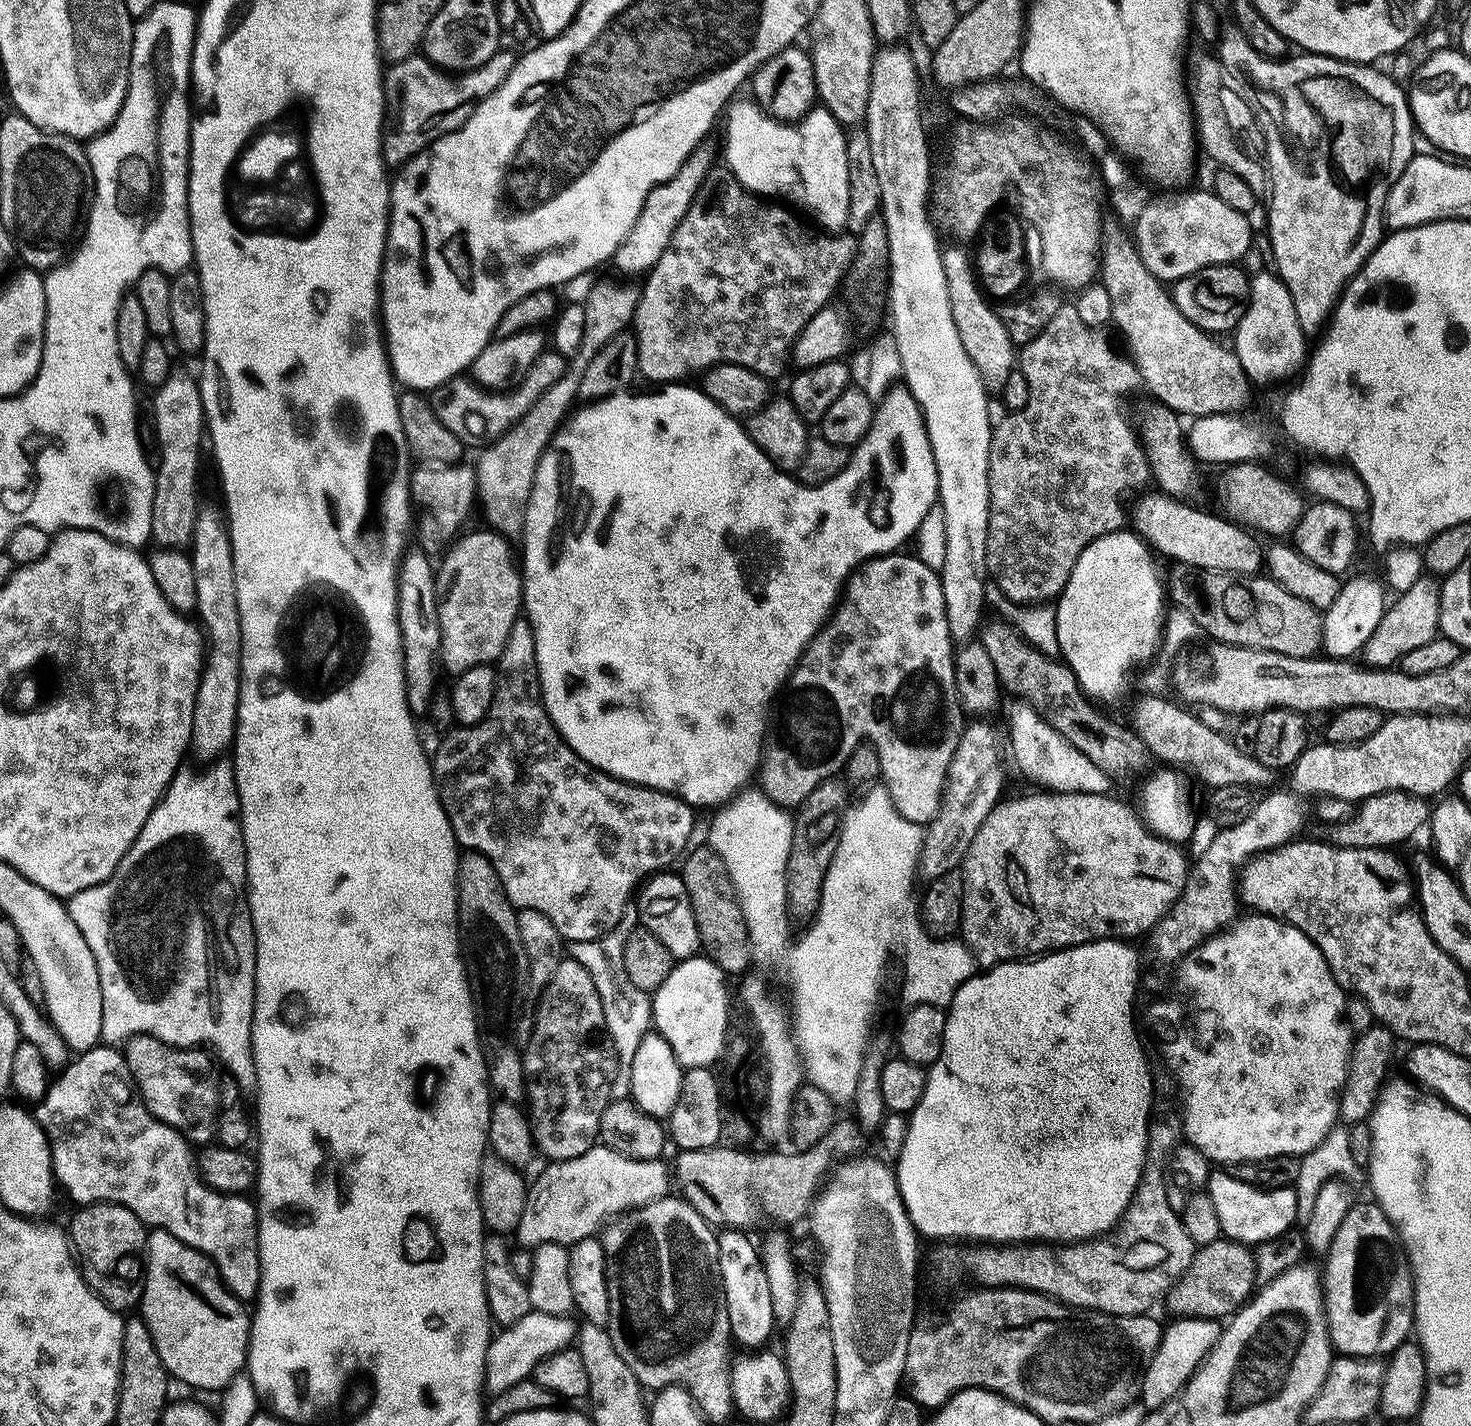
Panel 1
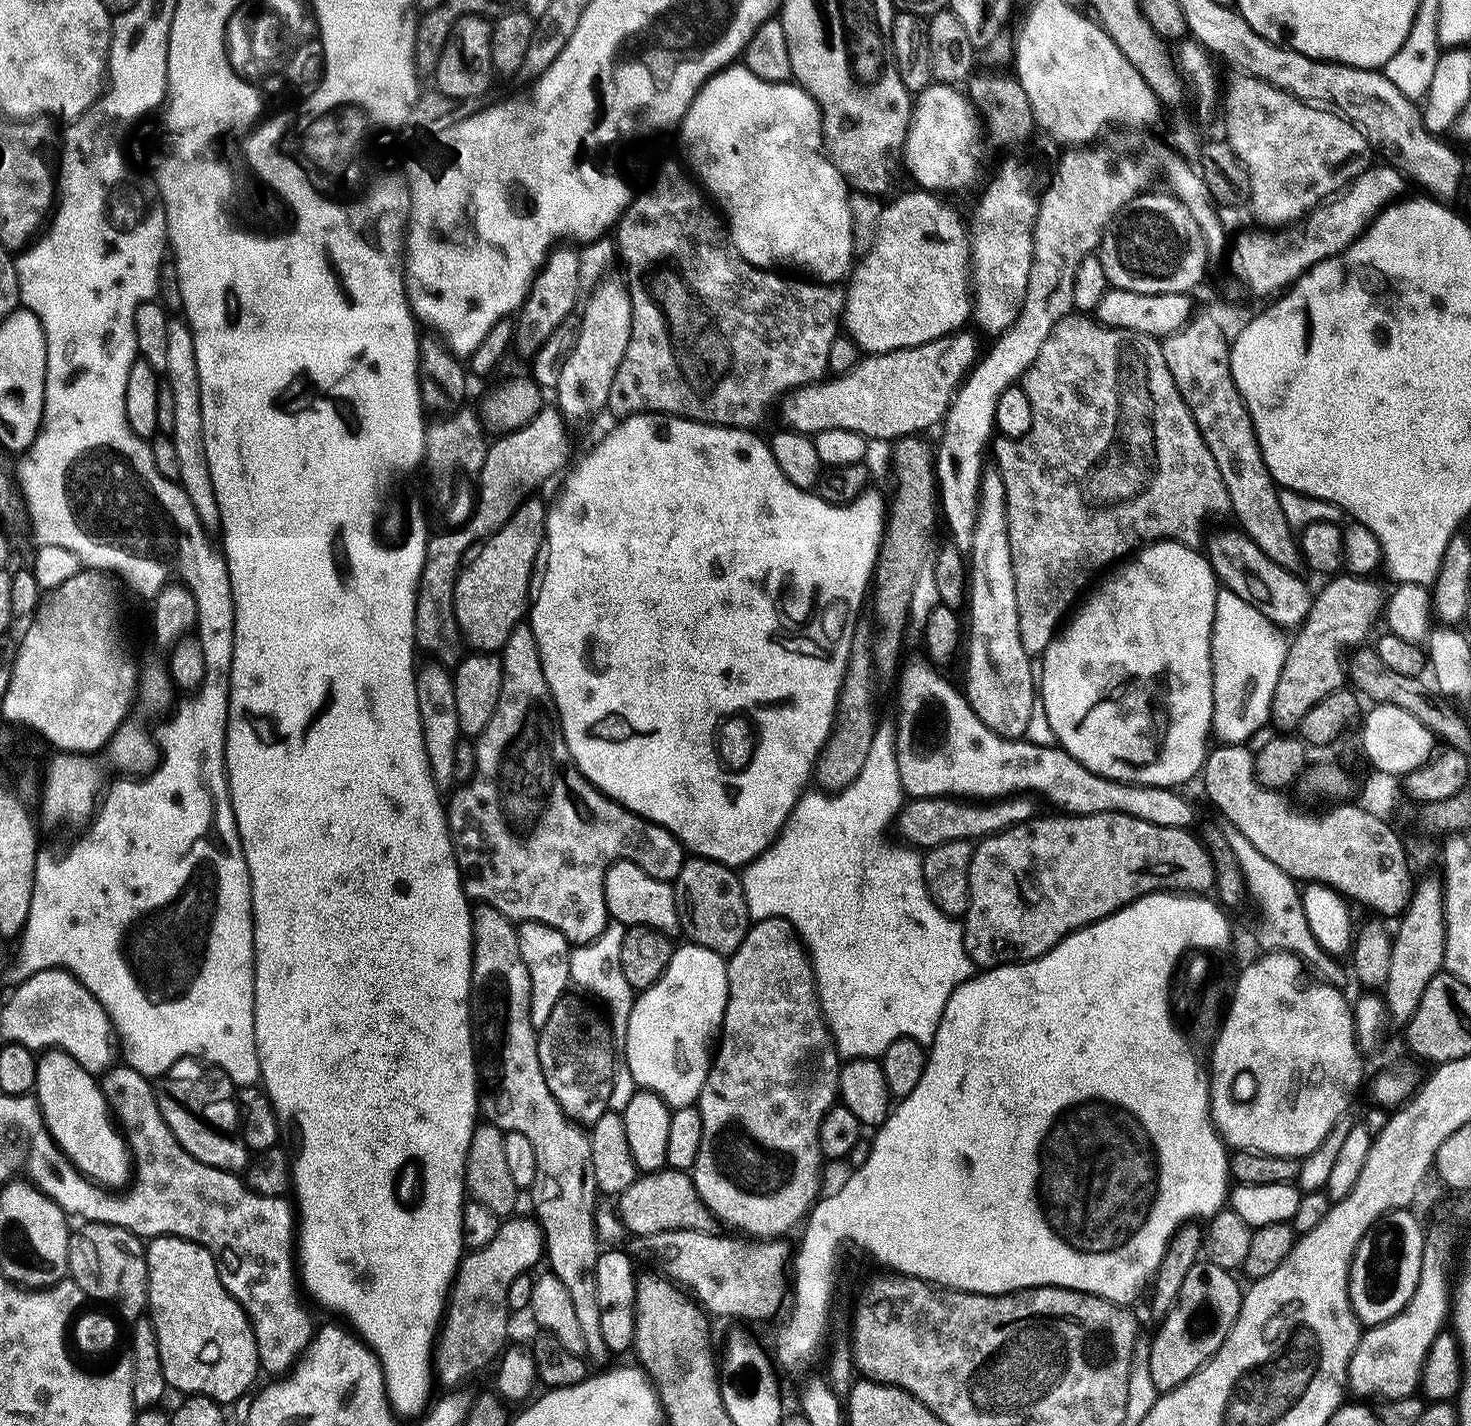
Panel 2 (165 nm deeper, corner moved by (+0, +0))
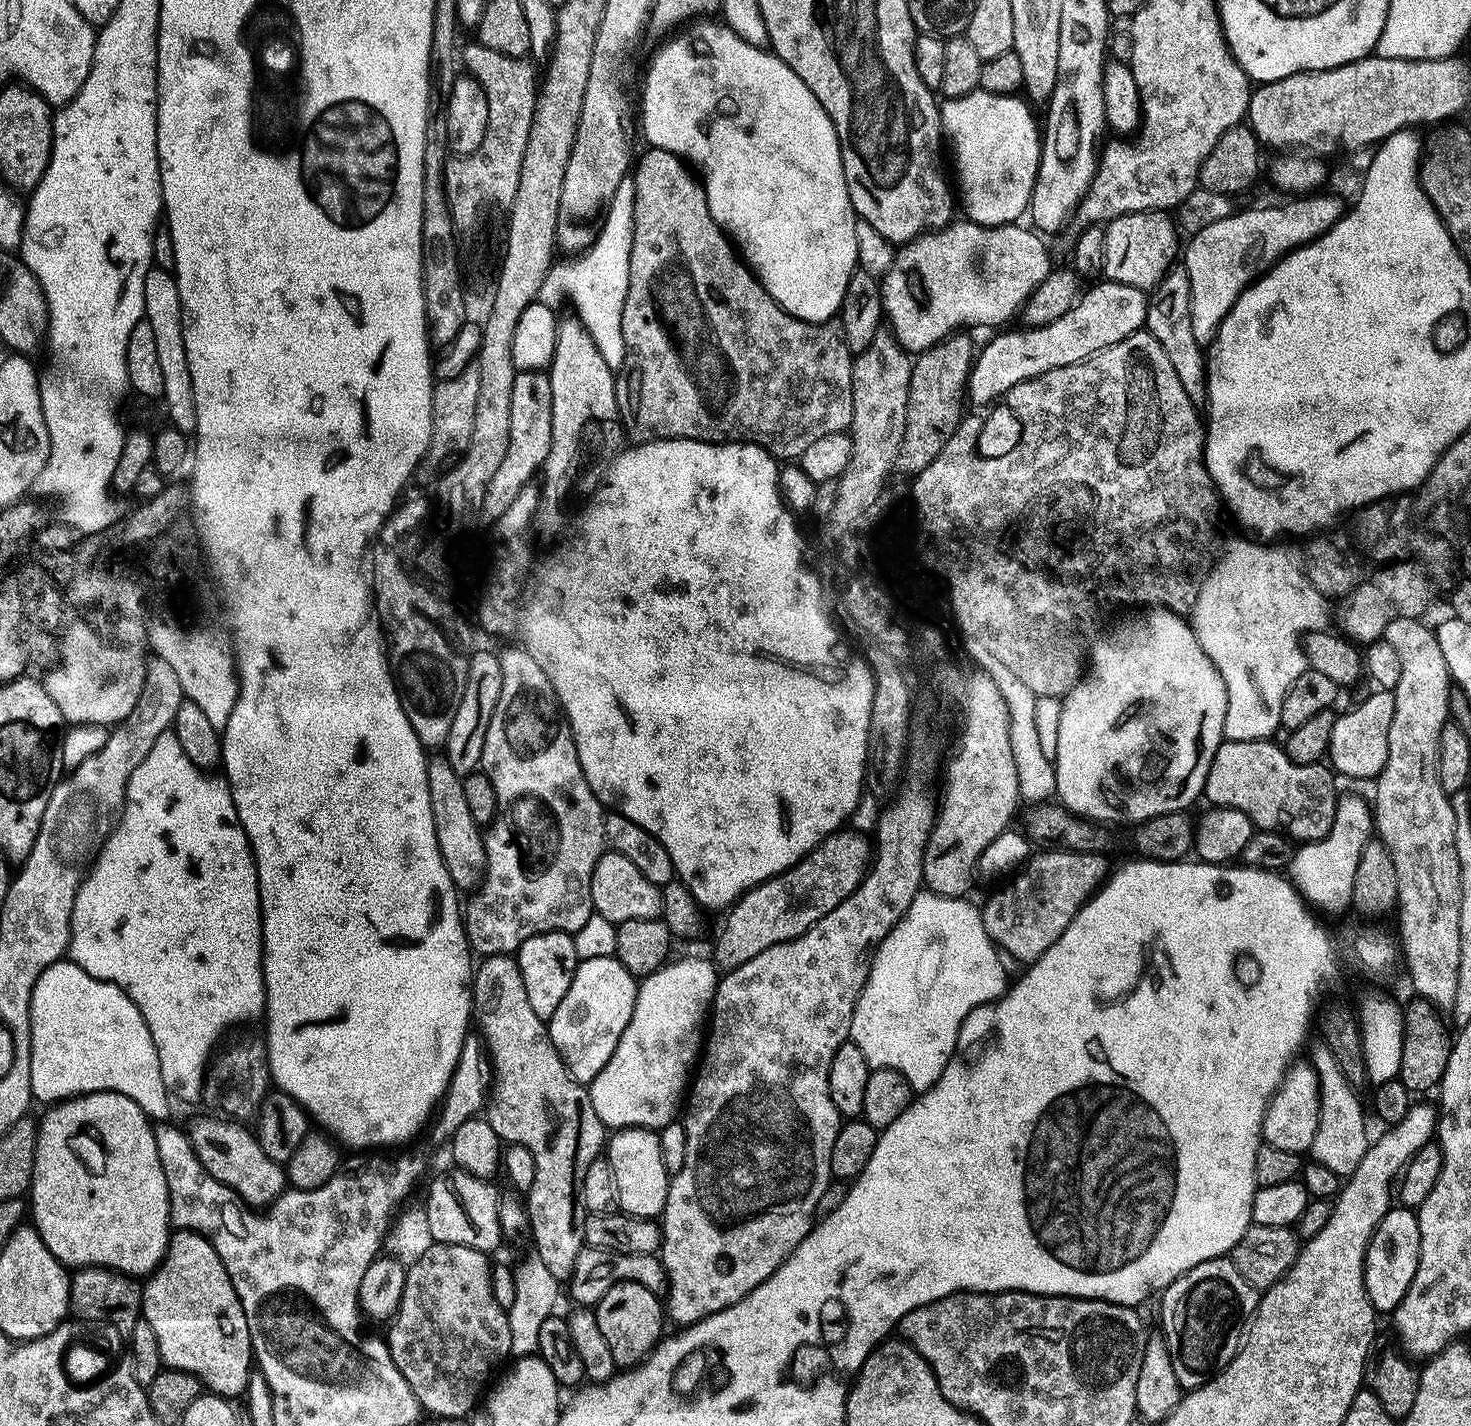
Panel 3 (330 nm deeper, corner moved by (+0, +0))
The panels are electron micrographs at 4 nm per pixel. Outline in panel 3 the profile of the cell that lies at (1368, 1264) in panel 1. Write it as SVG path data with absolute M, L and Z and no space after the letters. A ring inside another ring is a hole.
M1403 1206L1393 1207L1382 1218L1378 1230L1368 1247L1368 1257L1364 1263L1364 1281L1368 1297L1377 1313L1395 1313L1396 1308L1406 1298L1410 1286L1420 1269L1420 1217L1413 1209Z

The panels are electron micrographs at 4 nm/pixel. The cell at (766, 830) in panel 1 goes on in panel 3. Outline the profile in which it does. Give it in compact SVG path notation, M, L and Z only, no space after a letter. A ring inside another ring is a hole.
M927 890L921 891L920 895L914 898L910 910L898 922L898 926L881 942L880 949L876 951L875 956L872 958L870 978L862 990L859 1002L856 1004L856 1013L852 1019L851 1043L856 1044L858 1050L862 1050L862 1054L866 1054L866 1062L871 1068L874 1070L885 1068L886 1070L894 1070L898 1074L902 1074L902 1078L906 1078L906 1082L910 1082L912 1091L916 1094L929 1092L938 1082L938 1078L942 1078L946 1066L950 1066L952 1056L956 1053L956 1043L966 1018L970 1018L970 1014L974 1014L974 1010L1000 1001L1010 987L1010 979L1008 980L1010 971L1002 964L1000 949L992 941L990 934L986 934L983 911L979 907L975 908L970 901L971 899L968 898L951 900L945 896L936 896Z

